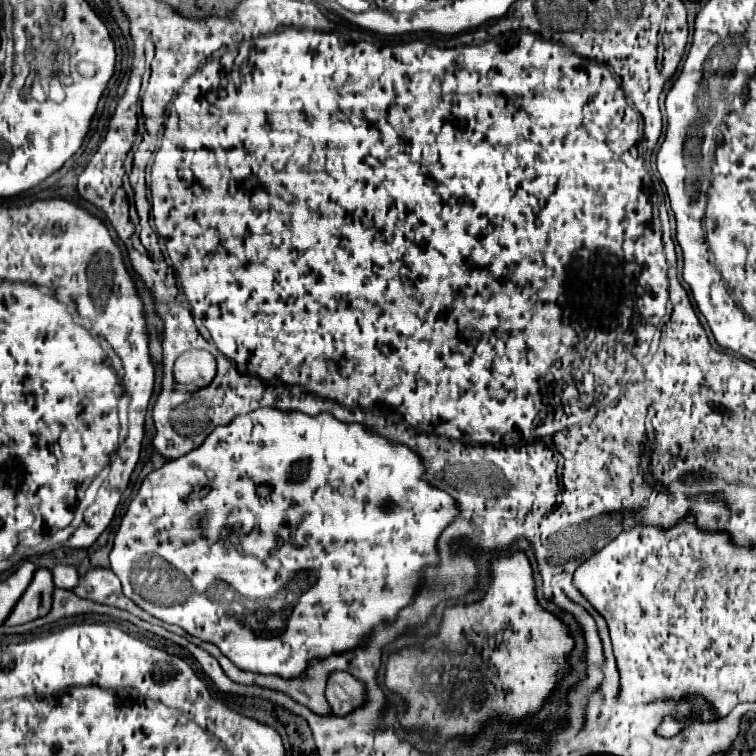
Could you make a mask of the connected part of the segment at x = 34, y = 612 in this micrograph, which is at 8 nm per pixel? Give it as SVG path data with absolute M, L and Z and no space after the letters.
M37 568L31 586L27 588L27 592L21 596L21 600L15 604L11 616L7 618L7 626L15 626L15 624L27 624L31 620L37 620L45 614L51 612L51 604L53 604L53 576L51 570L47 568Z

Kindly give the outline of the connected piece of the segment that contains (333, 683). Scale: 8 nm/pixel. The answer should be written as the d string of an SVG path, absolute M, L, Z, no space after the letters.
M333 672L327 680L327 700L335 716L349 716L367 702L367 686L349 672Z

